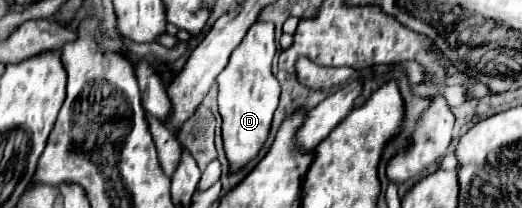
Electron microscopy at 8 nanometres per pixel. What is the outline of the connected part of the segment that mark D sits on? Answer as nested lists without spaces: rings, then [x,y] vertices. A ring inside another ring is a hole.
[[[256,22],[250,26],[240,46],[234,48],[228,66],[218,74],[218,106],[222,116],[222,140],[228,160],[228,174],[236,174],[250,160],[254,160],[270,134],[272,116],[280,96],[280,84],[272,74],[274,52],[274,24]]]

